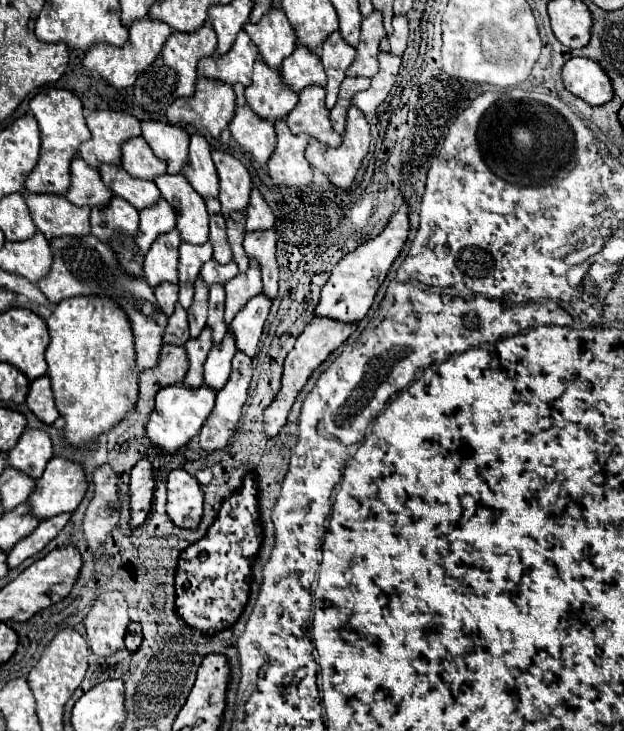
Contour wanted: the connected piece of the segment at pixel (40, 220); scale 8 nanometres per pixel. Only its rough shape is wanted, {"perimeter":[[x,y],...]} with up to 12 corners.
{"perimeter":[[24,193],[48,239],[88,235],[90,209],[58,195]]}

